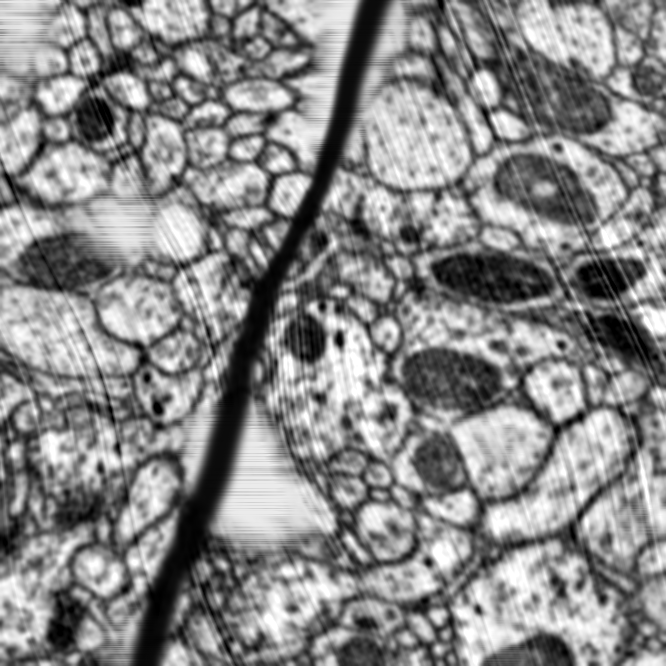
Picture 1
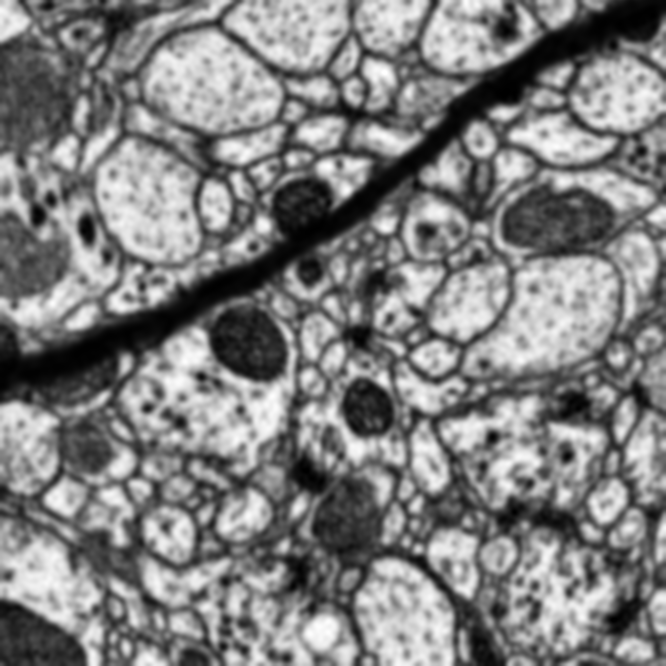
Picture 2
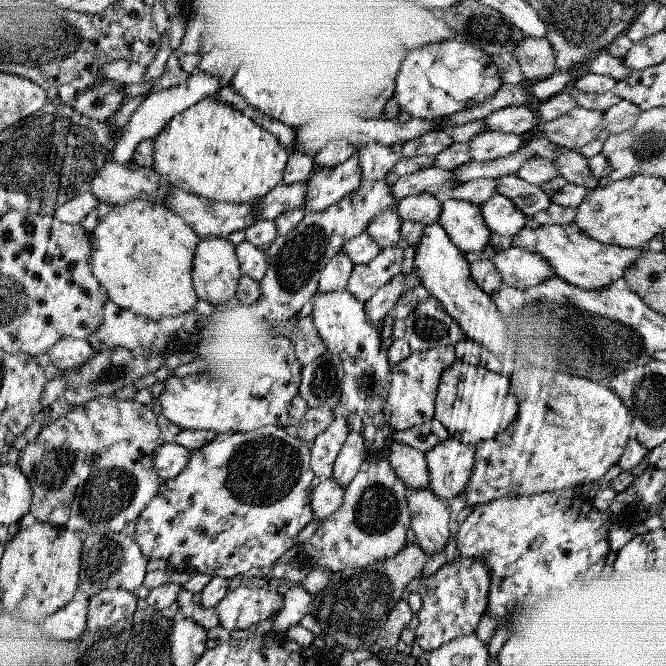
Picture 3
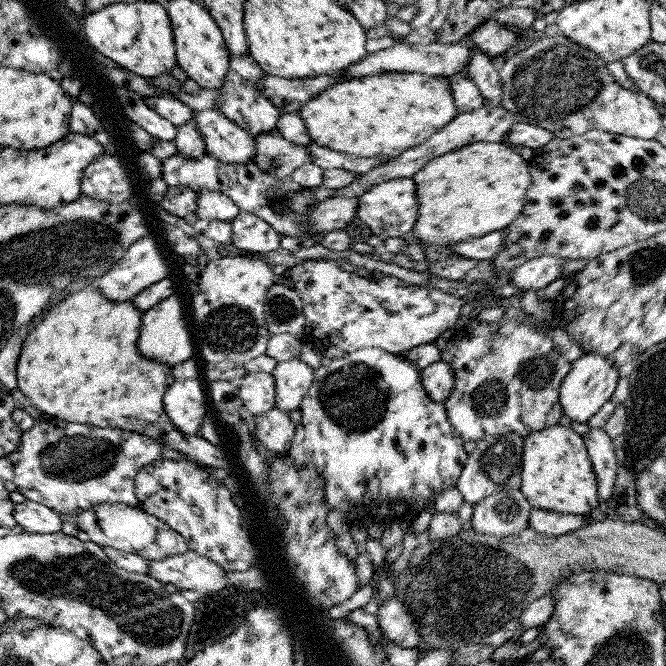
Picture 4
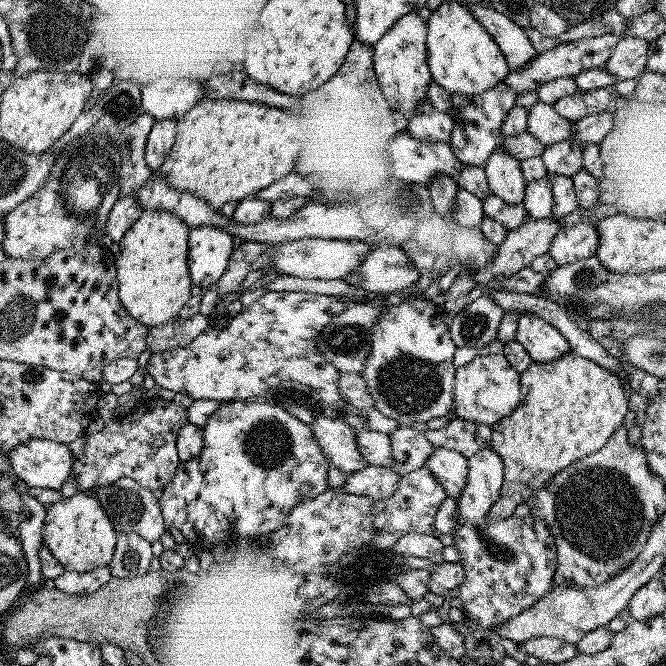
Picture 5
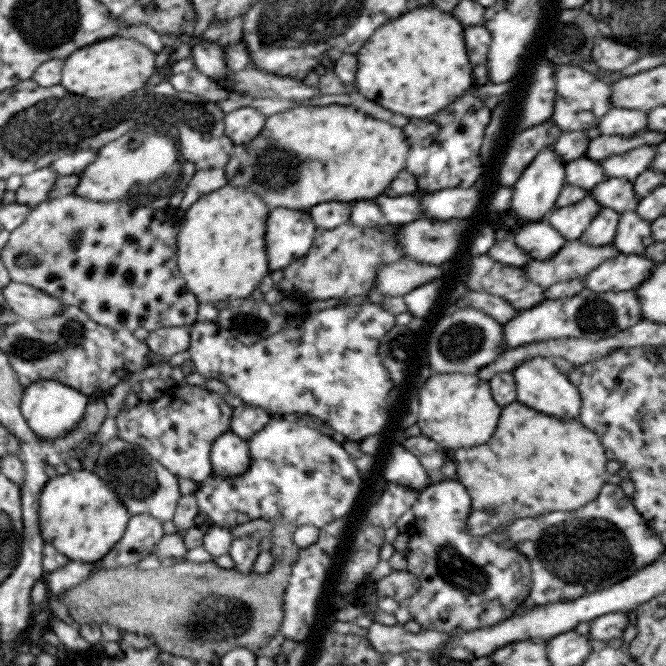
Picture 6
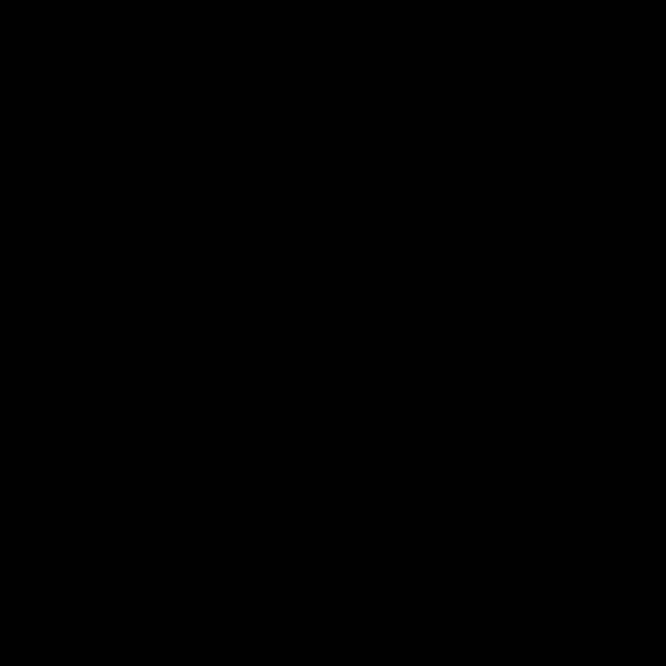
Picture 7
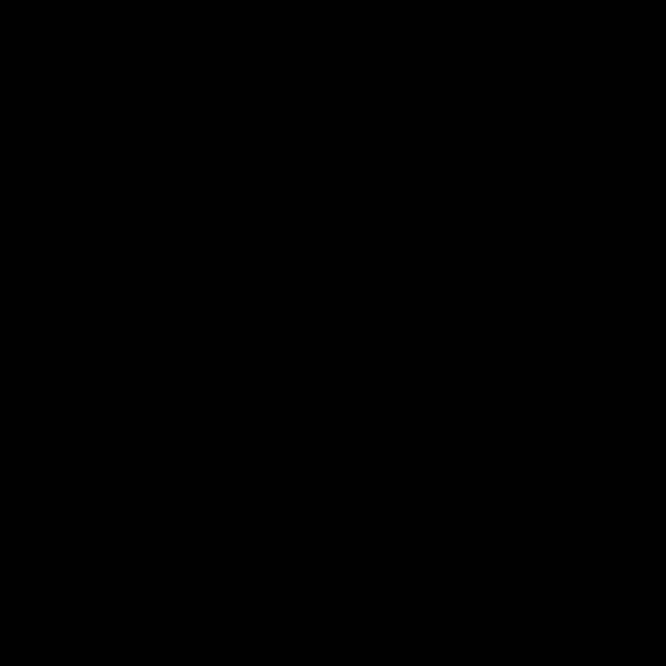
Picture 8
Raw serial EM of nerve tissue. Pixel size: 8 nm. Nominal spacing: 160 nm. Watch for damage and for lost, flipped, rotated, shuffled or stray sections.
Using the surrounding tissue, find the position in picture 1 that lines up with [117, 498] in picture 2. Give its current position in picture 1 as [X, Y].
[424, 506]

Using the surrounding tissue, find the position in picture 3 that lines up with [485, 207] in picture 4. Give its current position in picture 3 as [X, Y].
[137, 286]

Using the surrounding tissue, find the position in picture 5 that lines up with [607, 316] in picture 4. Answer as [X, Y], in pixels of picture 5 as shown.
[49, 421]

